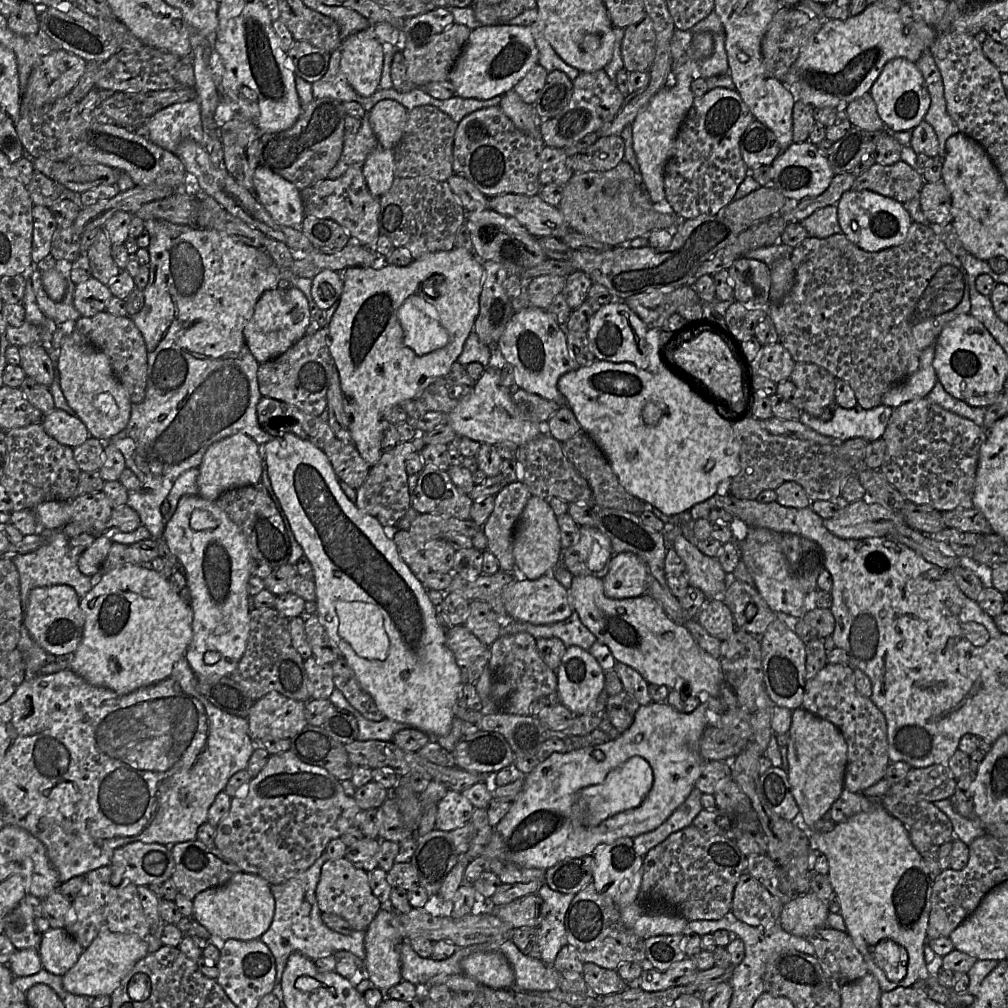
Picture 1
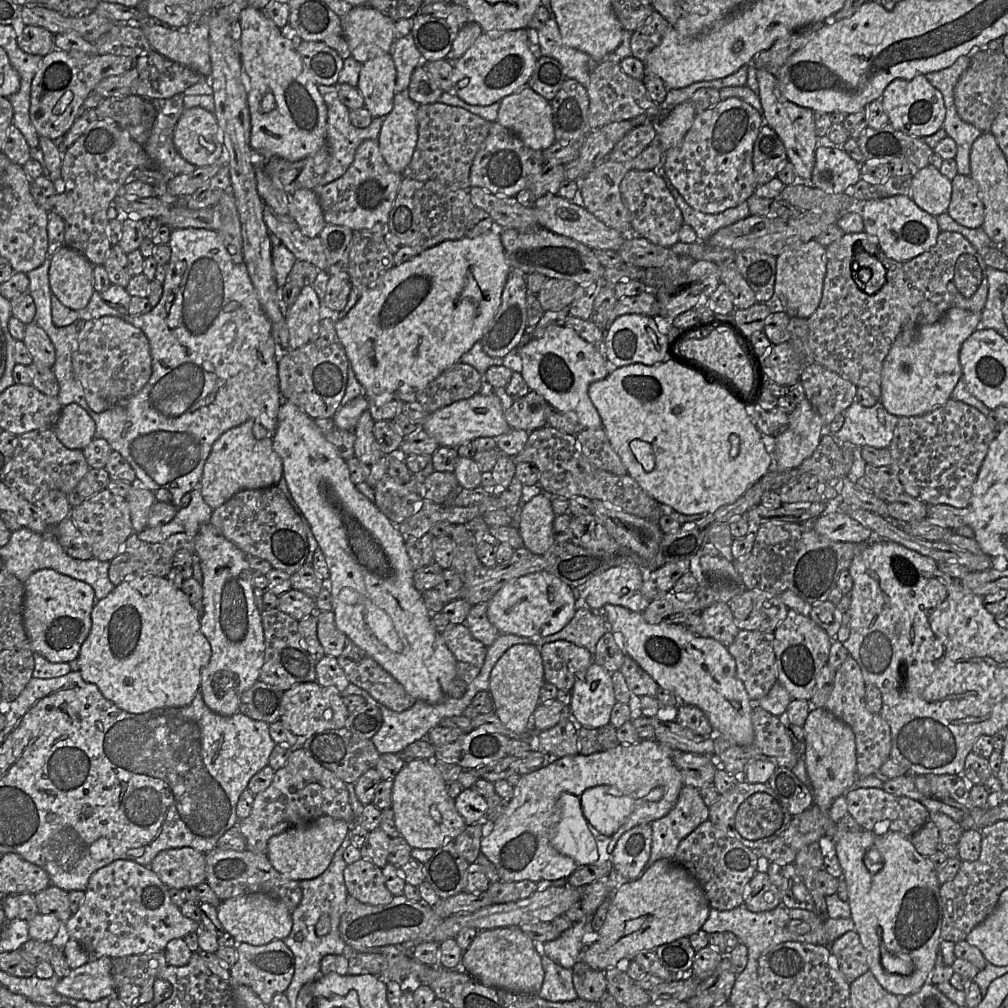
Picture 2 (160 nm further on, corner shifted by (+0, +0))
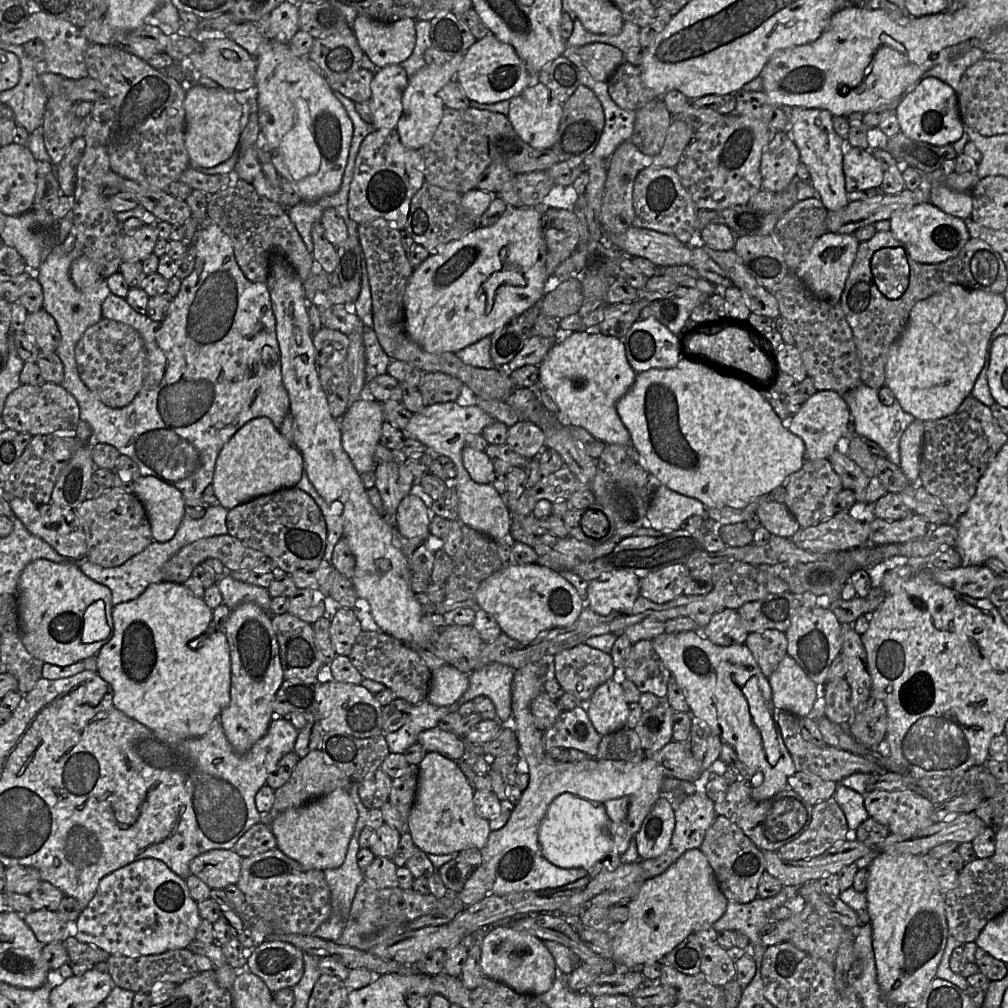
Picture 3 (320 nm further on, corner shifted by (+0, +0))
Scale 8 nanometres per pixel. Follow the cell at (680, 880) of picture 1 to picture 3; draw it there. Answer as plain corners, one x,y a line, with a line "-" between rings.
725,816
715,818
699,848
707,857
719,885
728,901
749,903
758,897
758,884
765,871
762,851

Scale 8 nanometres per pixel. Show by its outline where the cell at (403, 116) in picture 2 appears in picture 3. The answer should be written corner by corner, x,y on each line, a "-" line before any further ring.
457,55
443,65
424,66
409,79
402,96
402,113
395,128
403,146
418,150
431,140
441,122
445,109
443,101
439,97
439,91
446,84
455,80
462,61
463,56

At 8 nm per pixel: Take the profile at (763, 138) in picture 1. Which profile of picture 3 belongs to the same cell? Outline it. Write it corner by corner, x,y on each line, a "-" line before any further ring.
772,133
761,157
762,189
778,193
786,188
792,179
797,177
799,164
800,153
789,133

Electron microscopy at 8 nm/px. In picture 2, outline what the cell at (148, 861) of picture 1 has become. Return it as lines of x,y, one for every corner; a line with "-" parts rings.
189,847
163,850
149,868
170,889
183,889
204,883
205,854

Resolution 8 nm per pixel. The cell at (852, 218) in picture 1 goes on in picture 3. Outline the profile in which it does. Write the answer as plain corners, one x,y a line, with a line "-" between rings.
930,202
897,211
889,221
890,231
903,243
909,256
920,263
940,263
956,256
971,237
962,218
948,214

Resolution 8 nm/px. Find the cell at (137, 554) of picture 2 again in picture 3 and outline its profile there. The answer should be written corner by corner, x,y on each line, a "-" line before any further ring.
219,535
200,539
181,548
162,568
162,582
183,584
192,577
195,567
201,565
207,559
220,560
227,572
239,570
252,570
258,572
274,572
279,569
275,562
264,553
244,545
238,539
230,535

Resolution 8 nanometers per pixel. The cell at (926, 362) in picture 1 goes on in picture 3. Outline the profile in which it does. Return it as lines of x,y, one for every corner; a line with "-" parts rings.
958,284
948,285
934,295
918,301
910,311
902,333
890,347
886,363
885,386
893,392
901,408
920,421
938,420
956,412
971,394
975,381
987,362
991,336
1001,323
1005,311
1003,294
967,289

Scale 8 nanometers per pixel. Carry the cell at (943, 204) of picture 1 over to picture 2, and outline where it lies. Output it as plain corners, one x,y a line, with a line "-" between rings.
957,174
951,181
952,194
947,213
965,227
980,228
985,206
977,182
970,175
962,174

